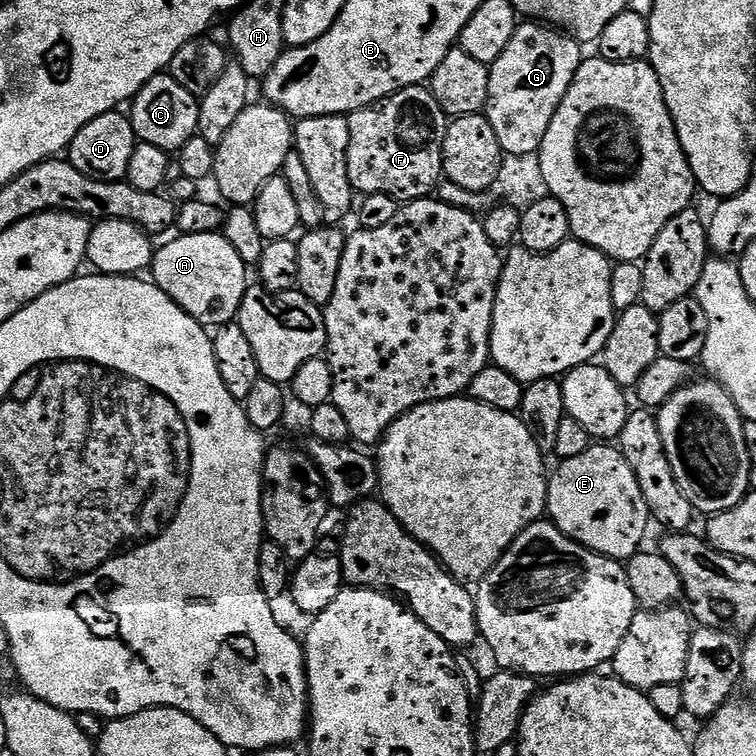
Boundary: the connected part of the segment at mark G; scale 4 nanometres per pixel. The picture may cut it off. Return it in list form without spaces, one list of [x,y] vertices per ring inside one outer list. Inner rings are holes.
[[[524,22],[517,27],[514,38],[510,38],[510,46],[502,50],[502,58],[498,58],[490,66],[490,94],[486,115],[490,126],[494,126],[494,135],[507,155],[537,154],[542,146],[542,138],[546,138],[546,130],[550,130],[550,122],[570,86],[574,82],[574,74],[580,69],[582,55],[581,45],[571,36],[560,30],[553,30],[540,22]]]

